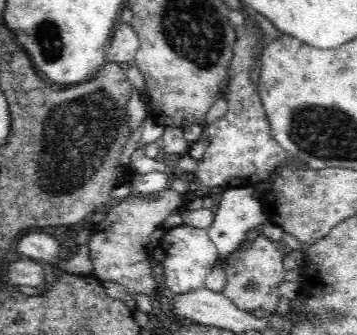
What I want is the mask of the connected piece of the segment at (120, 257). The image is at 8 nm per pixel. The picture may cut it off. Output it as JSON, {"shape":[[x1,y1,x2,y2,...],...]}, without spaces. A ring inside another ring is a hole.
{"shape":[[167,188,155,194,156,200,146,200,139,195,131,195,111,208,102,222,97,223,94,233,88,242,89,257,93,262,93,275,101,282,114,281,126,287,127,293,153,296,158,289,153,278,151,267,151,244,149,235,158,227,162,227,165,219,171,213,183,213,187,205,198,191,179,193]]}

